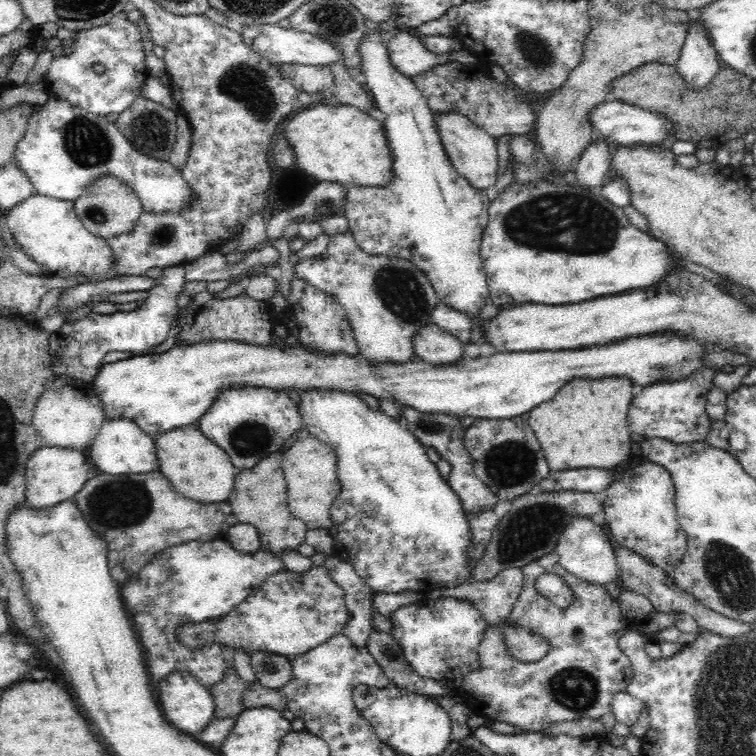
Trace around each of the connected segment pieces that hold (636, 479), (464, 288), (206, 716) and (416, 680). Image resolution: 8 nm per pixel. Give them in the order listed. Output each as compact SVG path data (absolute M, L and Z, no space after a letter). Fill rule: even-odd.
M647 461L624 470L601 494L604 526L614 543L637 552L668 576L685 553L687 538L677 519L675 486L671 474L659 464Z
M378 28L370 31L370 33L366 32L366 36L360 40L360 48L358 48L358 52L360 52L360 56L362 58L360 64L362 72L364 73L364 76L366 76L364 86L368 87L370 92L372 92L374 106L376 106L375 108L386 114L386 119L381 123L383 124L385 135L387 136L388 147L392 150L392 155L394 155L392 156L392 171L394 171L394 176L392 180L390 180L390 183L385 186L347 186L348 191L346 191L345 194L346 208L344 208L343 216L348 219L348 231L354 235L356 244L358 244L366 254L370 254L372 256L376 256L378 254L397 256L398 258L404 258L413 262L422 272L425 273L426 278L428 278L428 281L432 284L433 290L436 291L437 301L440 304L446 304L446 306L449 306L458 312L463 312L471 318L476 318L476 316L480 314L480 310L482 310L484 305L489 301L490 296L490 290L487 284L488 278L484 272L482 257L479 252L481 240L486 225L488 225L488 210L493 196L490 191L480 191L480 189L472 187L472 185L470 185L467 181L462 180L462 177L460 177L458 172L451 166L444 146L442 145L442 141L440 140L440 133L436 131L436 119L434 119L432 109L428 106L427 100L420 92L420 89L415 85L413 79L400 74L400 72L392 66L388 56L389 52L386 42L382 40L382 35L380 35L380 30L378 30Z
M172 672L158 682L158 703L162 706L165 719L189 735L202 732L214 719L216 704L211 691L188 672Z
M373 629L366 648L382 668L384 674L388 676L390 682L396 684L397 688L416 695L455 698L456 693L450 693L444 684L431 678L424 678L414 672L404 659L402 647L394 641L394 637L389 633L377 632Z

